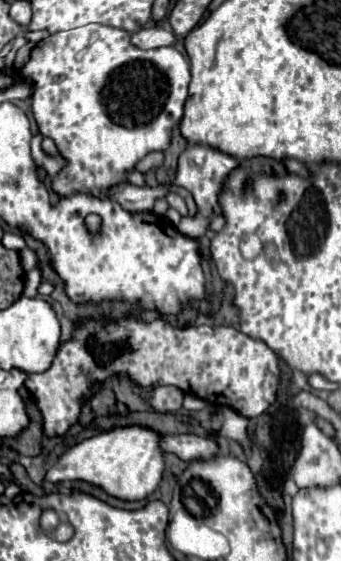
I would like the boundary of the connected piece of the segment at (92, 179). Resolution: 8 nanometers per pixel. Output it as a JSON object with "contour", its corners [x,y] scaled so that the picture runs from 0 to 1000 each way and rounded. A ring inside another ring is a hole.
{"contour":[[[270,41],[141,62],[106,77],[59,137],[100,152],[94,200],[117,237],[158,248],[182,280],[199,287],[152,323],[158,340],[170,348],[240,340],[311,351],[311,337],[352,326],[370,301],[393,301],[393,294],[440,269],[481,269],[493,262],[504,230],[534,212],[534,194],[551,173],[557,116],[510,84],[422,91],[381,77],[381,59],[364,52]]]}

